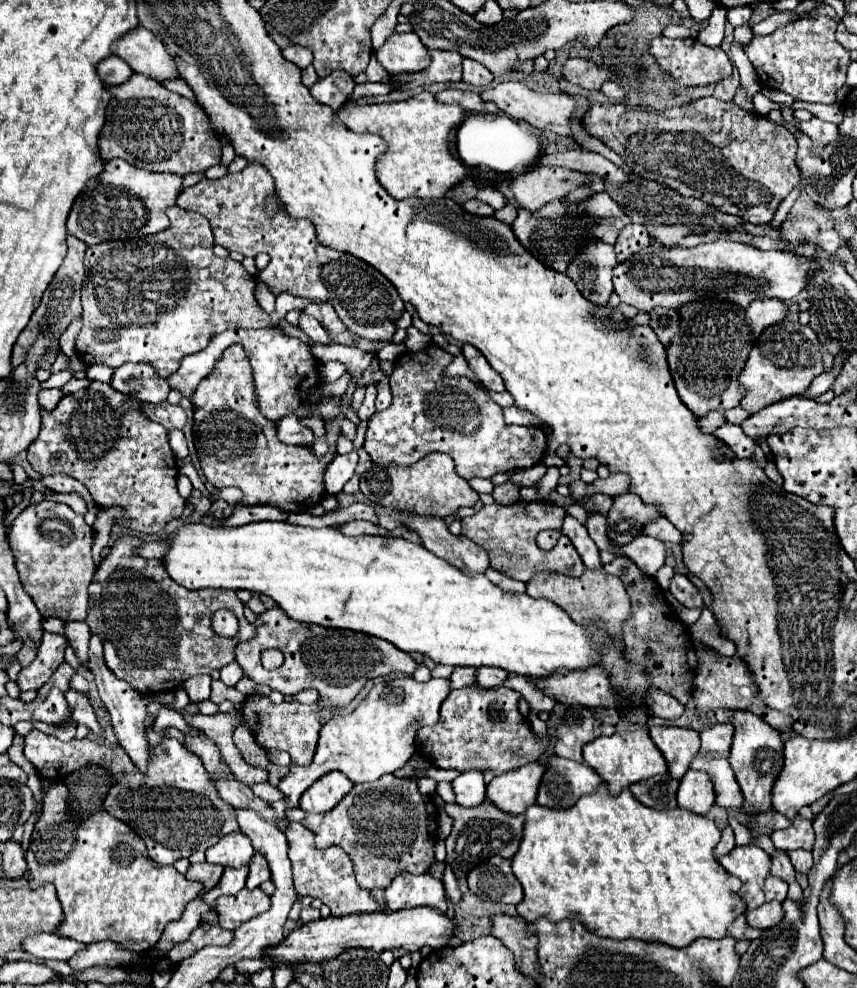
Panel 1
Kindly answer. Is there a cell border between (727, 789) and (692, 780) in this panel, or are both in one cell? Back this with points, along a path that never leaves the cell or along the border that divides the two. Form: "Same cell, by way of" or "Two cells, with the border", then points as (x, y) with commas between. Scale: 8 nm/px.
Two cells, with the border (688, 769), (706, 771), (708, 773), (708, 776), (710, 777), (710, 780), (713, 782), (714, 785), (714, 790), (716, 793), (716, 803)

